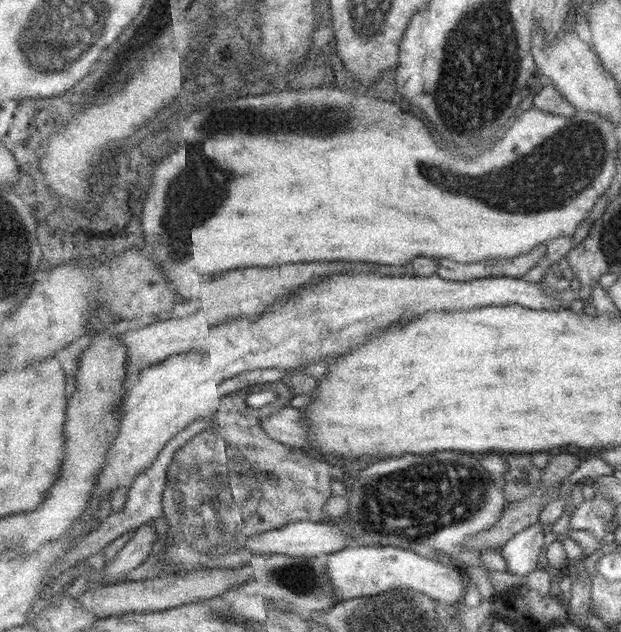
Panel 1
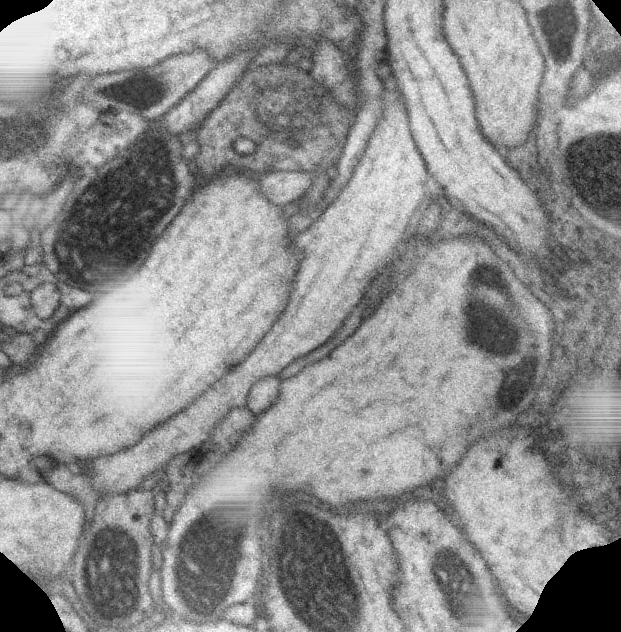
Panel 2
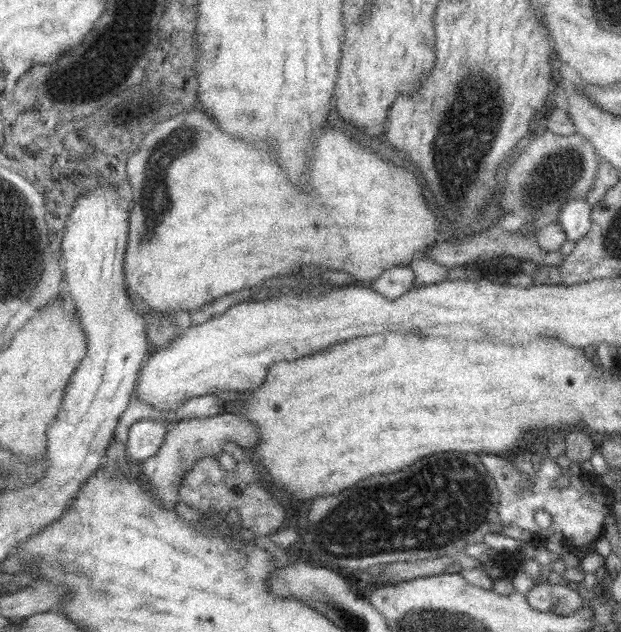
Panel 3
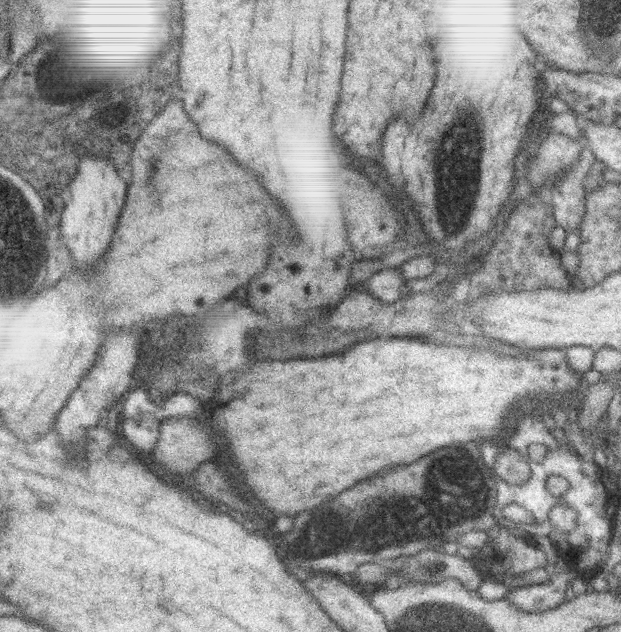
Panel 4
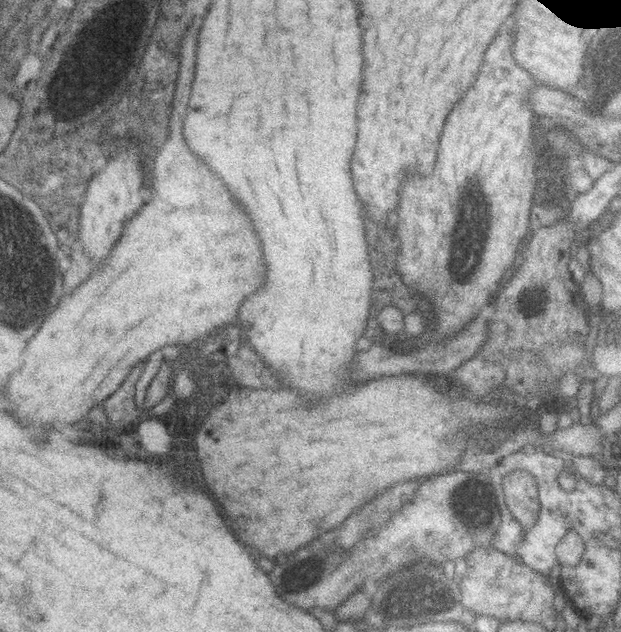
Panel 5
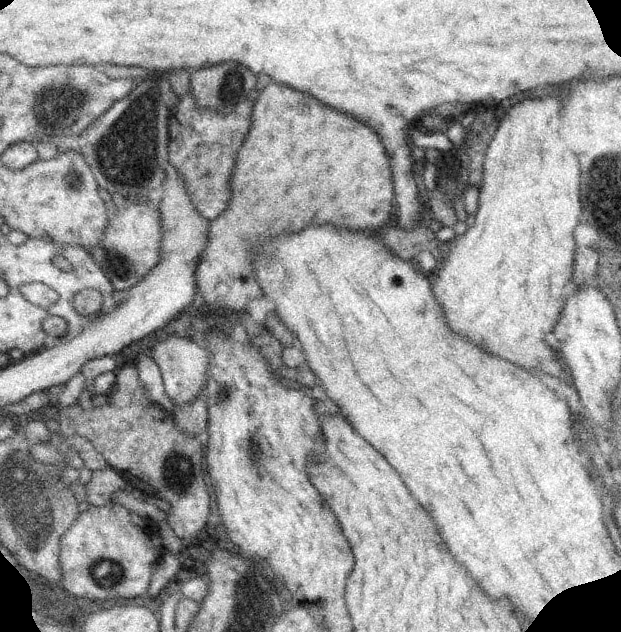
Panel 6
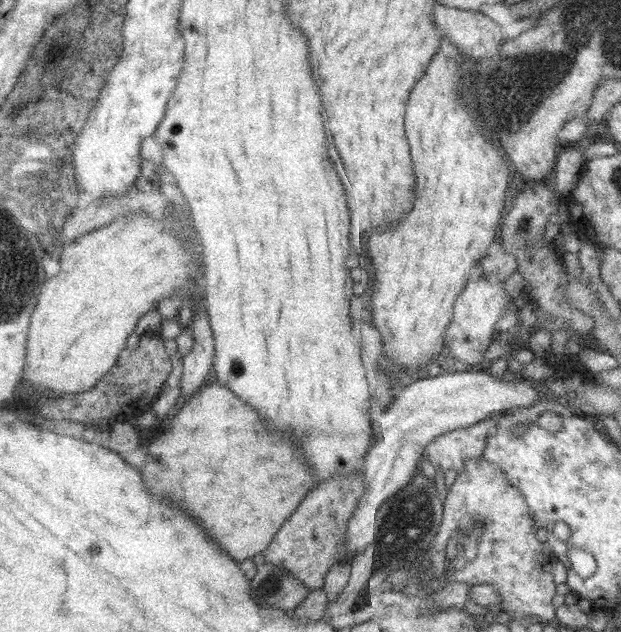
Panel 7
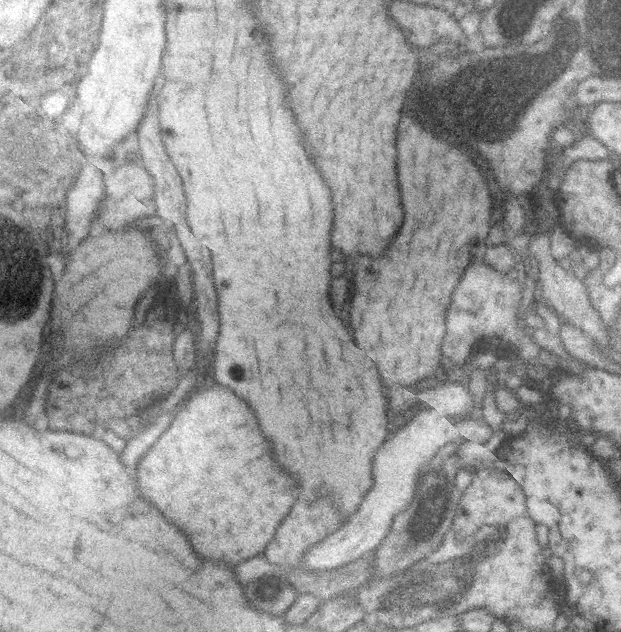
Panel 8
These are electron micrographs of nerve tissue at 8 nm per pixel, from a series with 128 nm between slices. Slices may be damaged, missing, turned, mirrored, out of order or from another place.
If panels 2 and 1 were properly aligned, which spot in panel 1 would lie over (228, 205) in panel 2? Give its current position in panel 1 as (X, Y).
(318, 440)

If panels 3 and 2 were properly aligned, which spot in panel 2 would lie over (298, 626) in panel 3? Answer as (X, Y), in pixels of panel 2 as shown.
(141, 54)

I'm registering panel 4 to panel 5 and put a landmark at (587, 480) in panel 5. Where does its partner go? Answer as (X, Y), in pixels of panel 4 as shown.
(578, 445)

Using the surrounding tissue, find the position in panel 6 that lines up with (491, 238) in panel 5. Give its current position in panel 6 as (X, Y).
(243, 488)

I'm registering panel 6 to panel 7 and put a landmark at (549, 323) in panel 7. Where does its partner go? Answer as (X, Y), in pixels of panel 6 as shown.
(114, 413)

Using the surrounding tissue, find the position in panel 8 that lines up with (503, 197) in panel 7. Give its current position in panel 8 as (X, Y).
(495, 203)

